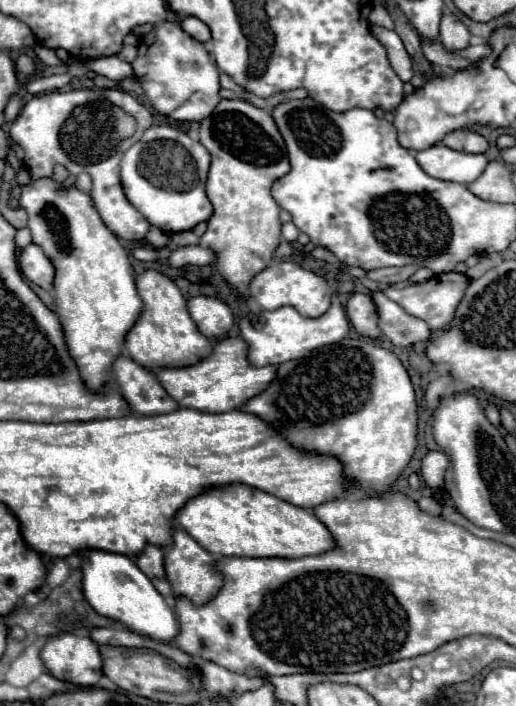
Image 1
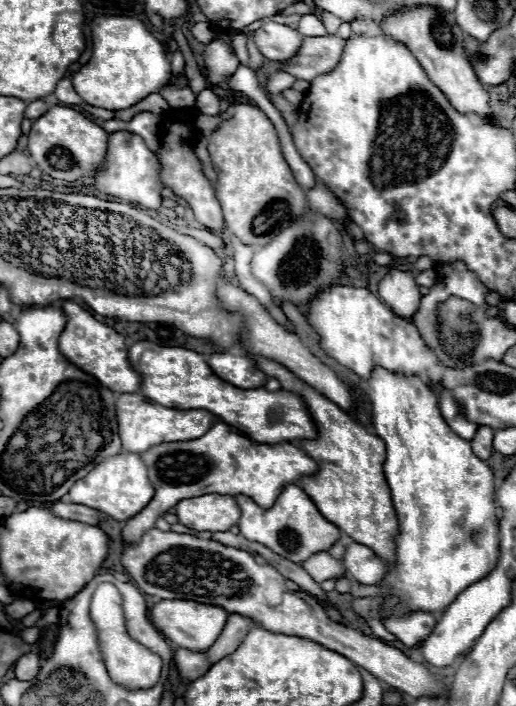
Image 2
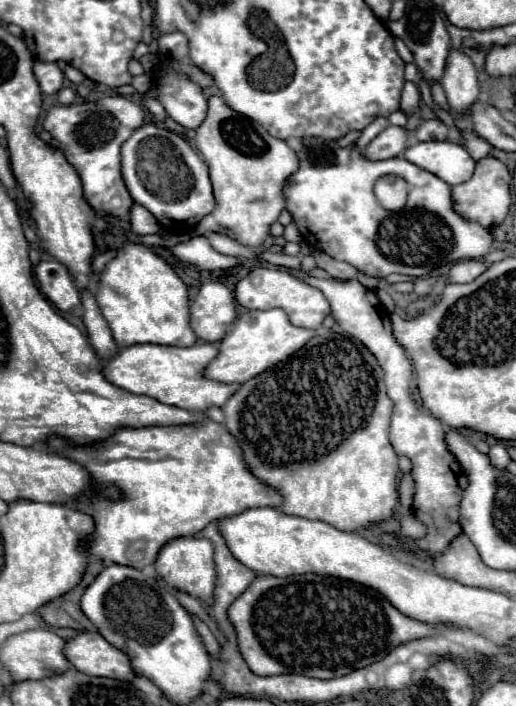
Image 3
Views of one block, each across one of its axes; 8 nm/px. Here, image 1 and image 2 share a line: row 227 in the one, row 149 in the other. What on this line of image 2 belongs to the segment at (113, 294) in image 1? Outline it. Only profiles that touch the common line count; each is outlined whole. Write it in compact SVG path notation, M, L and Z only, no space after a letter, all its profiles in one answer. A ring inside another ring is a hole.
M54 106L44 112L38 120L34 120L28 134L28 152L34 164L42 170L42 174L52 176L54 180L74 182L80 178L88 178L94 168L104 160L106 150L108 132L104 132L98 124L82 116L80 112L64 106Z

